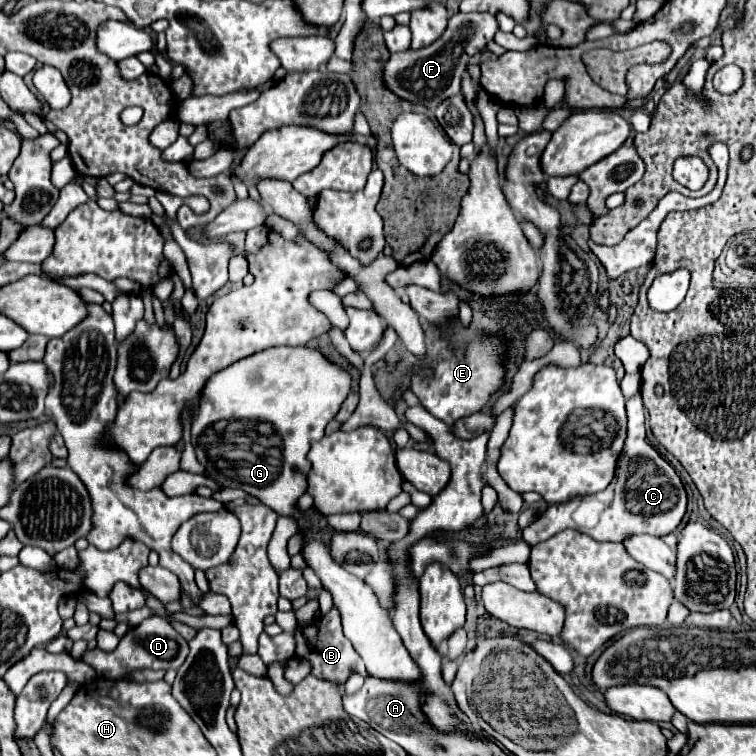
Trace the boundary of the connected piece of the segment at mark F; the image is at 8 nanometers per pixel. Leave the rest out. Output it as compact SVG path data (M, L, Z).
M469 13L463 15L459 27L469 27L465 31L445 31L433 45L423 47L419 51L401 51L393 53L391 59L385 63L385 83L387 87L399 95L401 99L421 103L427 109L435 109L443 99L461 91L461 79L465 75L467 61L485 49L485 45L493 39L495 31L499 29L495 15L487 13Z

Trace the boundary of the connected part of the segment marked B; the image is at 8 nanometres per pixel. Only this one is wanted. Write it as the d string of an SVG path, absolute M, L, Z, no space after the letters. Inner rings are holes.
M333 607L325 617L321 617L315 625L311 625L311 627L299 627L295 639L297 639L297 657L299 657L299 653L303 653L303 657L309 659L315 677L319 677L319 679L329 679L329 681L335 679L337 683L345 683L347 677L349 677L353 671L357 671L357 673L361 673L363 677L367 677L367 671L365 671L365 667L363 667L363 661L361 661L359 653L353 649L351 641L349 641L349 639L343 635L343 631L341 631L339 611L337 611L335 607ZM303 641L309 643L309 649L307 649L307 651L305 651L303 647L299 649L299 643L303 643Z

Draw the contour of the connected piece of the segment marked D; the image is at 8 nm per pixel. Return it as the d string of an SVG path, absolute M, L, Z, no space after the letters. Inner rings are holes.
M151 617L151 619L145 619L143 623L139 623L137 627L129 629L115 651L87 649L81 655L81 661L91 665L95 669L95 673L103 679L123 679L127 673L131 673L135 669L163 669L163 671L177 669L183 665L187 655L189 655L187 641L169 625L169 621L165 621L161 617Z

